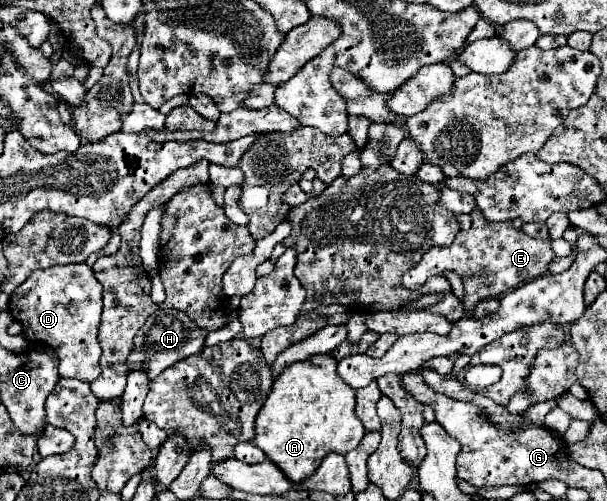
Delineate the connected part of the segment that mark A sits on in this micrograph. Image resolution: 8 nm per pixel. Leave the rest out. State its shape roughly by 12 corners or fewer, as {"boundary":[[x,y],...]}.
{"boundary":[[331,354],[285,366],[255,444],[293,482],[365,428]]}

